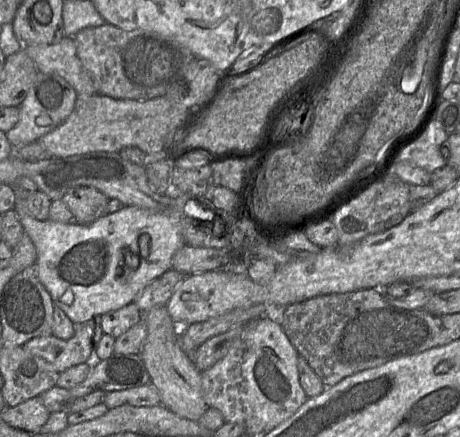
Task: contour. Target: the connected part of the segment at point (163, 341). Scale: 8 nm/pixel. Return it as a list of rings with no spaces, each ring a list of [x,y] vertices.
[[[166,306],[142,312],[142,321],[147,336],[140,356],[150,375],[150,383],[156,388],[161,405],[184,419],[198,421],[208,409],[202,394],[202,372],[179,346],[179,337],[174,333],[173,321]]]

